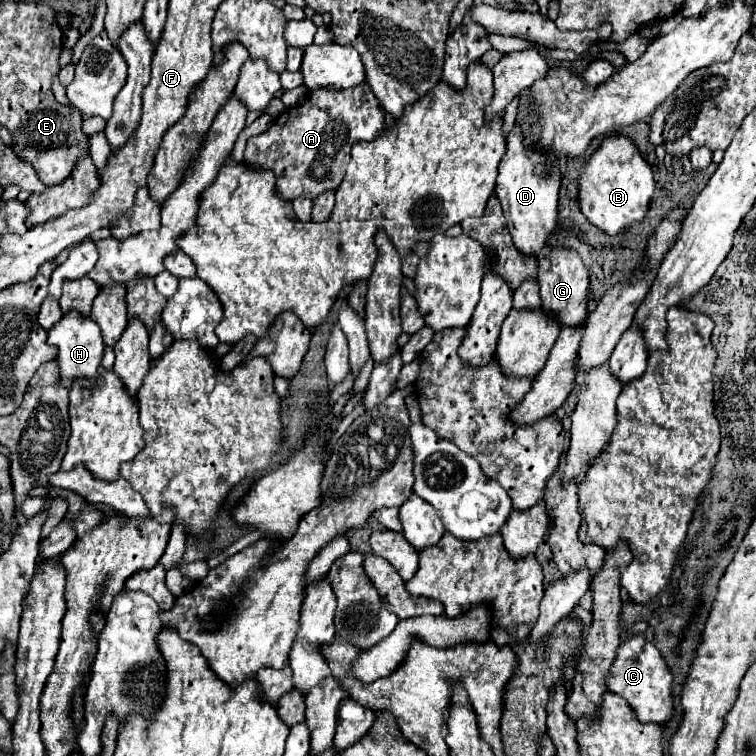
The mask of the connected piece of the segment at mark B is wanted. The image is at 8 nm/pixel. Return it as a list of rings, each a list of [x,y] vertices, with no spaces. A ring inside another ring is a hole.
[[[617,136],[601,142],[599,150],[583,168],[579,186],[581,212],[589,218],[589,222],[609,236],[621,236],[627,226],[645,218],[653,198],[655,180],[651,166],[643,160],[635,144],[625,136]]]

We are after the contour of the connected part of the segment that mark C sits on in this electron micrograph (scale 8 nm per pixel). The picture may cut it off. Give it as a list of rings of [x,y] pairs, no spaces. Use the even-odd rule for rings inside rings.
[[[631,636],[617,648],[617,658],[611,666],[609,690],[623,696],[629,702],[637,720],[655,724],[665,724],[667,720],[671,720],[675,714],[671,686],[673,686],[673,674],[667,668],[667,662],[659,654],[659,650],[643,636]]]

